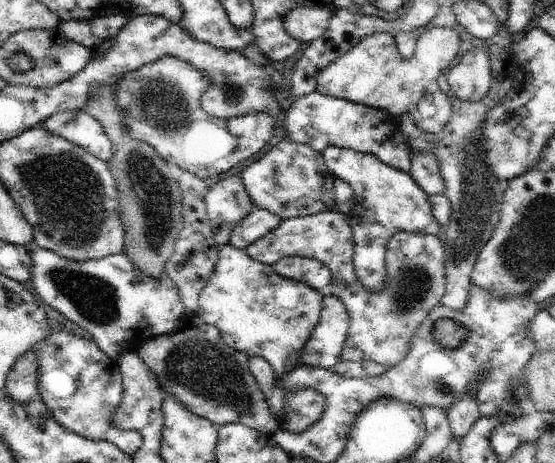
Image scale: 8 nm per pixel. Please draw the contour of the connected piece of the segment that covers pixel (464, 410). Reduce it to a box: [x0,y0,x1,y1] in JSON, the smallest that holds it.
[447,393,482,440]

